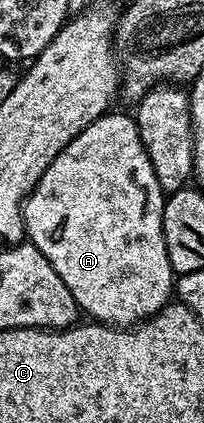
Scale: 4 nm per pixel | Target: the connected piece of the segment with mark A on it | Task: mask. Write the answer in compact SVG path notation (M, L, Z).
M114 110L88 125L54 159L52 166L48 166L48 170L44 170L44 174L38 179L38 185L30 191L29 196L26 197L26 203L22 206L22 221L26 223L26 236L29 243L36 245L40 254L44 254L44 258L48 258L48 262L52 262L52 270L56 270L56 274L60 274L60 278L64 278L64 286L68 286L68 290L72 290L72 298L76 298L79 309L85 315L87 312L90 315L87 317L91 321L111 326L133 326L156 315L165 304L171 303L176 292L176 273L168 262L168 250L164 246L162 215L165 205L166 196L160 182L156 182L156 170L152 170L152 162L148 162L148 154L140 142L137 122L133 115L125 116L124 113Z

